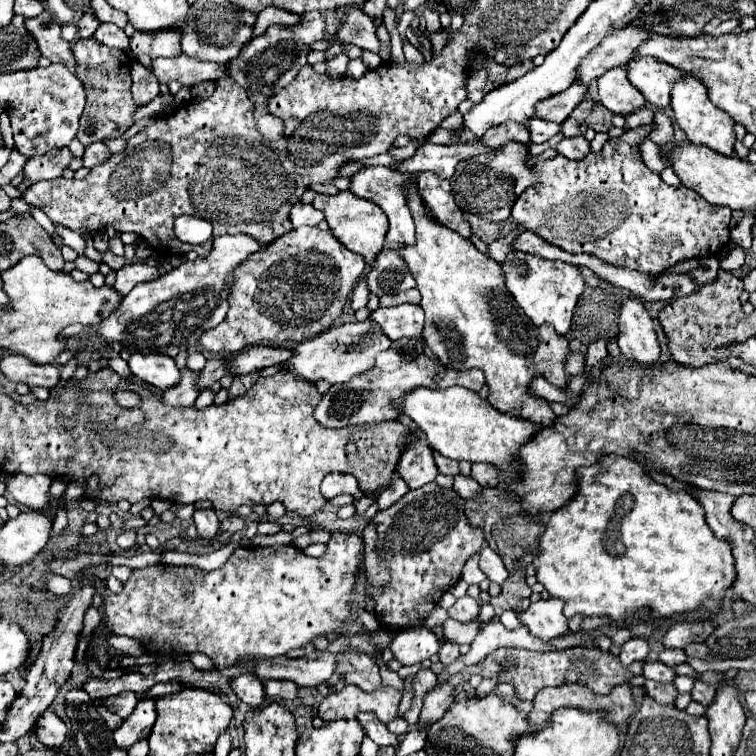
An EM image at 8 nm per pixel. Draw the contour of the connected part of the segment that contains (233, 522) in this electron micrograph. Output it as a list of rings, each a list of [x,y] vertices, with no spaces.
[[[230,515],[230,517],[220,521],[220,531],[236,533],[236,531],[242,531],[242,527],[244,527],[244,519],[238,517],[238,515]]]

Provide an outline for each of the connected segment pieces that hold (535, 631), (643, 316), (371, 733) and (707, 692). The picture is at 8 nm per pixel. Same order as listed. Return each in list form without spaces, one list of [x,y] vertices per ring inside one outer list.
[[[540,599],[532,603],[526,611],[518,613],[518,621],[530,635],[542,641],[550,641],[568,631],[568,621],[562,617],[562,601],[558,599]]]
[[[624,299],[618,311],[618,345],[628,361],[652,365],[660,357],[660,345],[652,319],[640,299]]]
[[[360,713],[358,715],[358,723],[362,725],[366,737],[370,737],[376,745],[398,745],[398,737],[394,733],[390,733],[386,729],[386,725],[382,725],[382,721],[378,721],[378,717],[374,717],[374,713]]]
[[[696,681],[690,695],[692,695],[692,701],[696,701],[696,703],[708,707],[708,705],[714,701],[716,689],[714,689],[710,683],[706,683],[706,681]]]

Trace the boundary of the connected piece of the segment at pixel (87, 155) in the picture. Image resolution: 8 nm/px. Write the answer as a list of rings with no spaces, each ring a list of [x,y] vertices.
[[[100,141],[100,143],[94,143],[94,145],[88,145],[88,147],[86,147],[82,161],[84,161],[84,167],[92,169],[92,167],[96,167],[96,165],[102,165],[102,161],[106,161],[108,157],[110,157],[110,151],[108,151],[108,147]]]

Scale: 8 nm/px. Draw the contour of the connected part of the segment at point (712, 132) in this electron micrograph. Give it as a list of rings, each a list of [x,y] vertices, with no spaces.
[[[684,75],[678,83],[674,83],[672,87],[672,95],[670,95],[670,105],[672,105],[672,111],[674,111],[674,117],[676,117],[676,123],[680,125],[680,129],[688,135],[688,139],[696,145],[706,145],[722,155],[732,155],[734,153],[734,141],[736,141],[736,135],[732,131],[732,125],[734,125],[734,119],[718,109],[710,99],[708,99],[708,93],[706,93],[706,85],[702,85],[702,81],[694,75]]]

